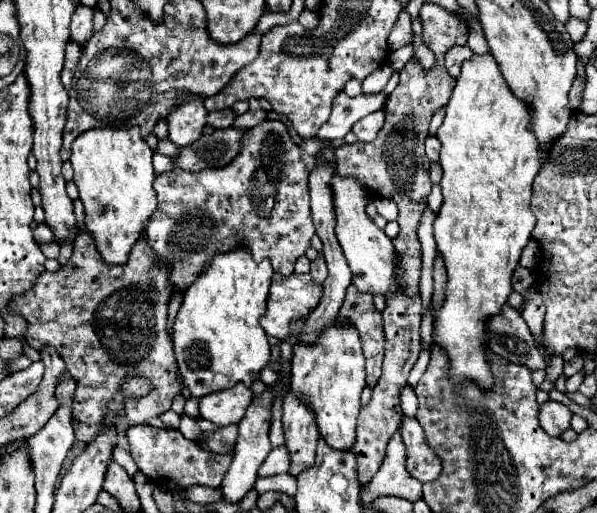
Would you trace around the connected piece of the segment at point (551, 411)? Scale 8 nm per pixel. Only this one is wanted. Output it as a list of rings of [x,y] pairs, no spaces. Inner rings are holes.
[[[548,400],[540,406],[540,426],[550,436],[560,436],[570,428],[572,410],[556,400]]]

